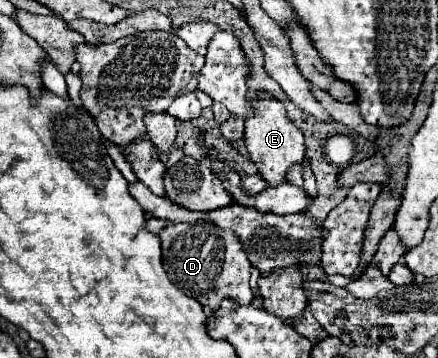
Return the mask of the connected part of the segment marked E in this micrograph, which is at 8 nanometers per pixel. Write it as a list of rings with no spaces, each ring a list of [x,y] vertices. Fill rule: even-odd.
[[[260,94],[254,100],[254,116],[250,116],[244,126],[246,126],[244,144],[248,148],[250,160],[258,168],[258,174],[264,178],[268,186],[286,182],[286,172],[292,166],[304,162],[306,146],[304,146],[304,134],[294,126],[294,122],[288,120],[284,106],[278,100]]]

